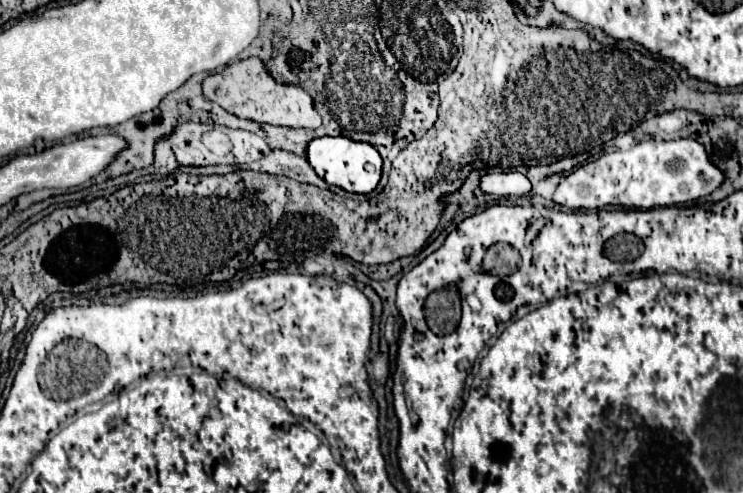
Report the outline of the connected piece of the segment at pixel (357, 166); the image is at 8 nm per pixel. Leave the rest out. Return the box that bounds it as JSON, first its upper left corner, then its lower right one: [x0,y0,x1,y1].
[307,137,381,193]

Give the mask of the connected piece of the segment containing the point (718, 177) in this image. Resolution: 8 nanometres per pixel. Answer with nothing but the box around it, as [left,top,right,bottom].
[553,139,723,210]

